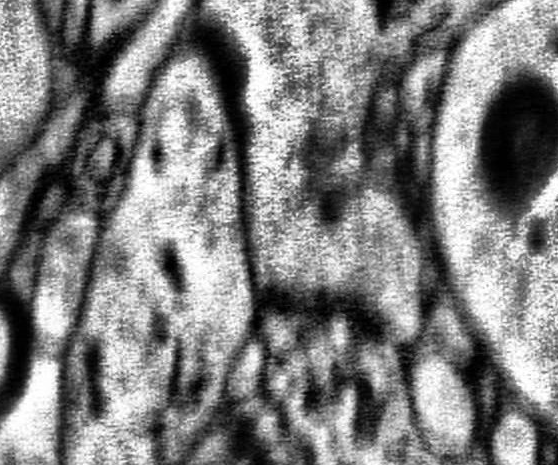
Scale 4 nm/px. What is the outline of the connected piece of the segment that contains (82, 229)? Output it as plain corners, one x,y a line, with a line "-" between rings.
71,210
68,214
60,213
55,227
43,238
43,255
39,261
39,275
35,281
35,292
30,295
31,326
35,334
43,342
48,342
48,347
59,348
62,344
70,343
76,330
80,329
83,317
83,303
87,300
87,288
91,281
91,272
95,264
95,252
99,248
101,233
101,218
91,210

